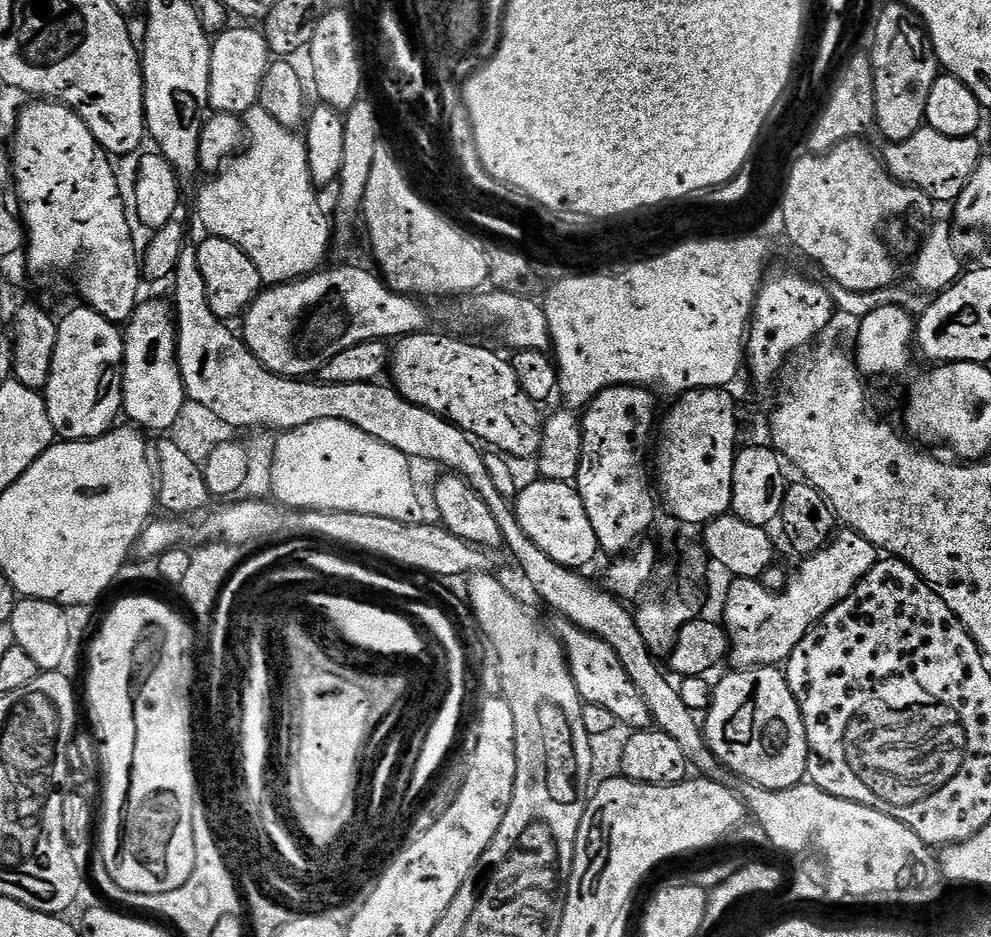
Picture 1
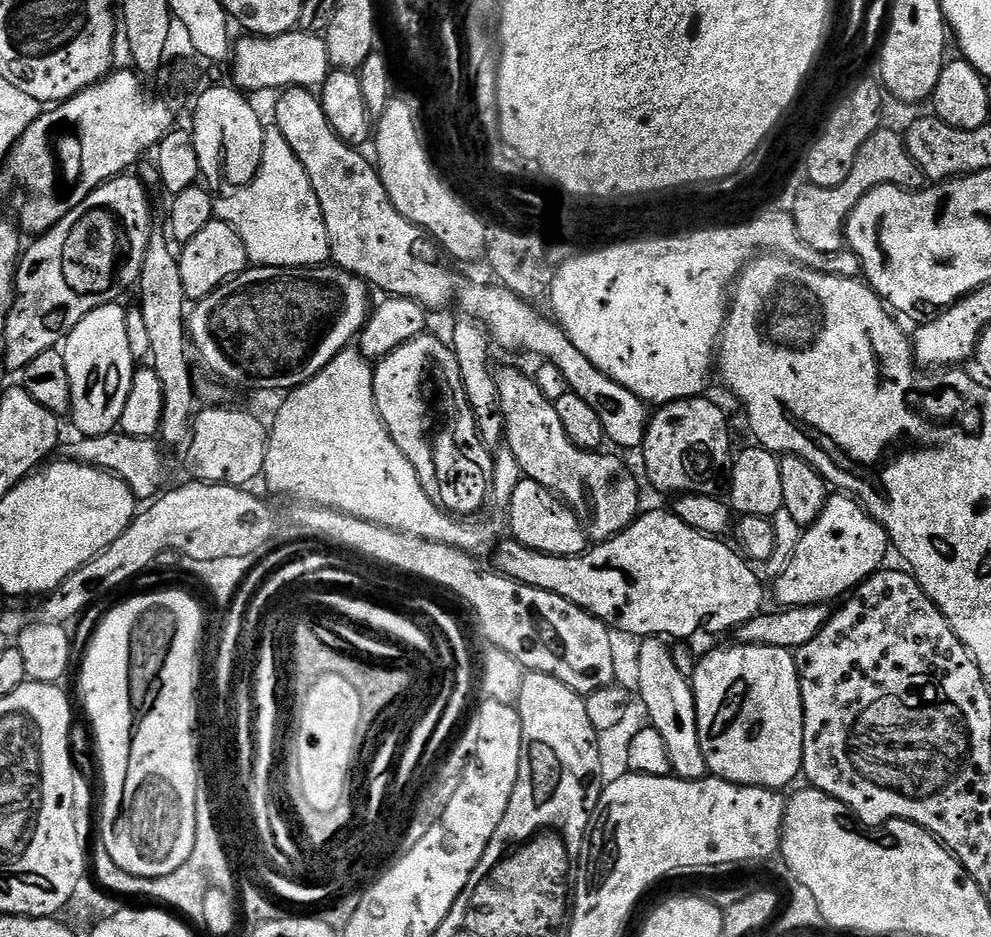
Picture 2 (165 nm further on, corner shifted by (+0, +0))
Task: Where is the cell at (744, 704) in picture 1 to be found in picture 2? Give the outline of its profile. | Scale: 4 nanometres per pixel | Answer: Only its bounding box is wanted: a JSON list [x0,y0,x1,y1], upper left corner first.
[690,643,804,790]

